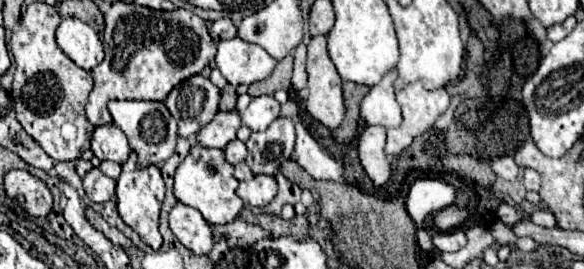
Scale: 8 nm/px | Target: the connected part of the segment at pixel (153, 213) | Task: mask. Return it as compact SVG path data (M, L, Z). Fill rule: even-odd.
M135 152L129 154L129 160L123 164L123 172L117 180L117 208L127 226L131 226L153 250L161 248L161 234L159 234L159 210L165 196L165 184L161 178L161 170L157 166L137 168Z

